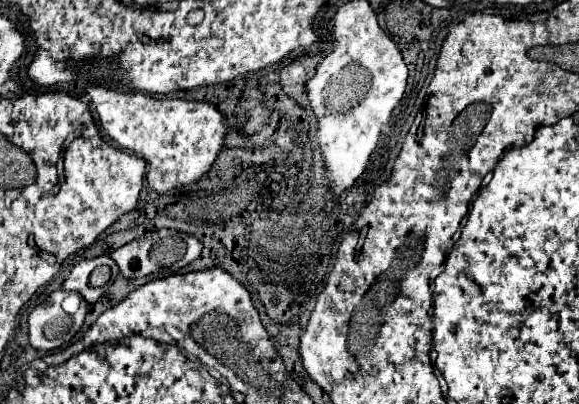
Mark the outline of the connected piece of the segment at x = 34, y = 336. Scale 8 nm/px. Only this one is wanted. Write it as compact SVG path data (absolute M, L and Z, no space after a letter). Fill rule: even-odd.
M57 289L43 303L39 303L29 315L29 341L37 351L51 351L57 347L65 347L81 329L83 319L87 315L87 303L74 291Z

